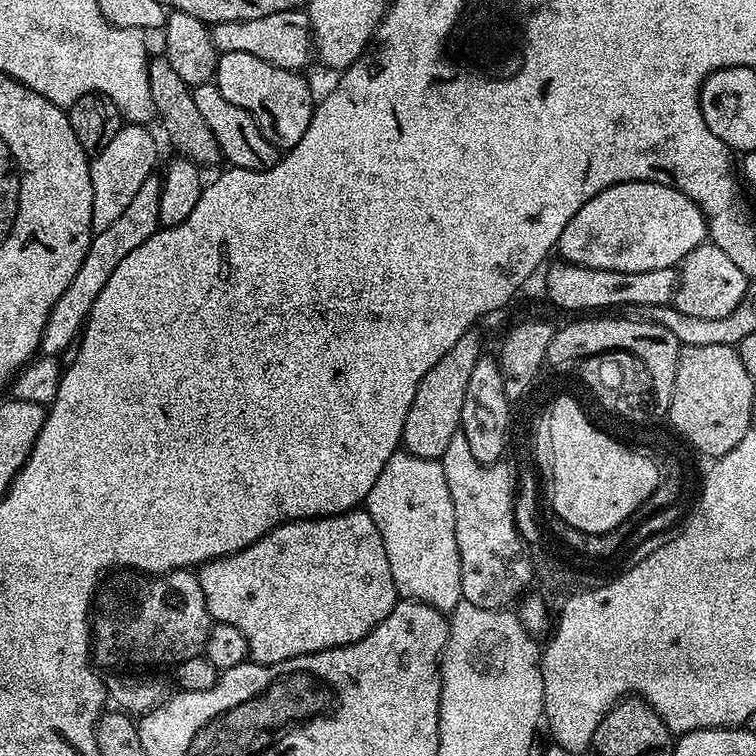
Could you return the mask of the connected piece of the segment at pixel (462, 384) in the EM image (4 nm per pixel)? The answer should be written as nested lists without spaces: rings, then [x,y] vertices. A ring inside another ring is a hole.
[[[470,330],[462,334],[462,338],[458,338],[458,342],[450,346],[450,350],[446,350],[446,354],[442,354],[442,358],[430,366],[430,370],[426,370],[414,394],[414,402],[410,402],[410,414],[406,414],[406,422],[402,426],[403,451],[411,456],[432,460],[439,460],[442,454],[446,454],[450,438],[454,438],[454,434],[460,431],[466,386],[481,354],[480,336],[476,330]]]

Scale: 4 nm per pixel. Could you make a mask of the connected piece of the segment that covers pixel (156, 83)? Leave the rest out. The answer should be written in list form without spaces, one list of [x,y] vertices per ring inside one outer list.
[[[163,54],[153,55],[148,62],[148,77],[150,78],[150,98],[155,115],[160,116],[160,124],[168,135],[168,140],[177,148],[179,155],[185,160],[193,160],[201,169],[207,170],[211,164],[221,163],[218,138],[214,138],[210,126],[202,118],[198,111],[198,105],[194,103],[192,88],[182,78],[178,78],[174,66],[170,66],[167,56]]]

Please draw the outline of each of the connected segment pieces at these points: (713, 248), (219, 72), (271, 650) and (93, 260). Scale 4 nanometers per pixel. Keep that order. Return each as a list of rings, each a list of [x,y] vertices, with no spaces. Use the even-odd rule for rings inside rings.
[[[705,242],[690,250],[678,265],[674,307],[682,314],[690,314],[690,318],[726,318],[742,302],[749,283],[750,277],[742,274],[727,254],[722,254],[716,244]]]
[[[225,52],[217,59],[214,83],[218,86],[218,90],[222,90],[222,98],[226,98],[226,102],[234,102],[234,106],[242,106],[242,110],[246,110],[254,118],[254,122],[258,122],[262,134],[266,134],[271,144],[281,150],[287,150],[300,141],[312,121],[314,107],[312,88],[300,76],[303,75],[299,71],[262,62],[262,58],[254,58],[254,54]]]
[[[365,510],[341,512],[338,516],[318,516],[311,520],[290,520],[287,524],[279,524],[274,530],[270,530],[253,544],[243,548],[241,552],[221,556],[219,560],[199,565],[198,575],[202,594],[206,598],[206,610],[212,616],[213,621],[234,626],[234,630],[242,630],[248,643],[249,657],[258,664],[280,664],[283,660],[290,658],[298,658],[327,648],[340,648],[343,644],[358,642],[372,627],[382,622],[386,614],[390,614],[390,610],[394,610],[398,599],[394,577],[390,572],[389,559],[386,556],[386,548],[382,542],[382,534],[378,532],[374,520]]]
[[[153,174],[146,178],[135,192],[134,198],[127,204],[126,210],[113,223],[108,230],[95,233],[86,250],[86,258],[82,266],[78,266],[78,274],[66,286],[62,298],[54,302],[54,310],[50,310],[50,318],[46,318],[44,333],[40,339],[39,351],[45,356],[59,357],[68,347],[71,349],[77,343],[78,337],[84,331],[84,325],[88,322],[88,315],[110,274],[114,274],[118,262],[130,254],[130,250],[138,250],[146,238],[150,238],[158,231],[160,219],[158,218],[158,202],[160,201],[159,175]]]

